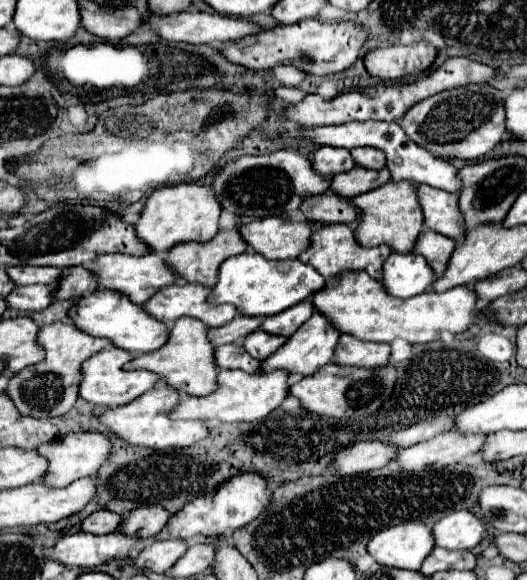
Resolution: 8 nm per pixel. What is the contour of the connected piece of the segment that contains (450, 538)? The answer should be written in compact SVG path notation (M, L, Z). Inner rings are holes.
M456 511L448 517L442 517L434 527L432 535L436 547L444 549L472 549L482 541L484 525L470 511Z

